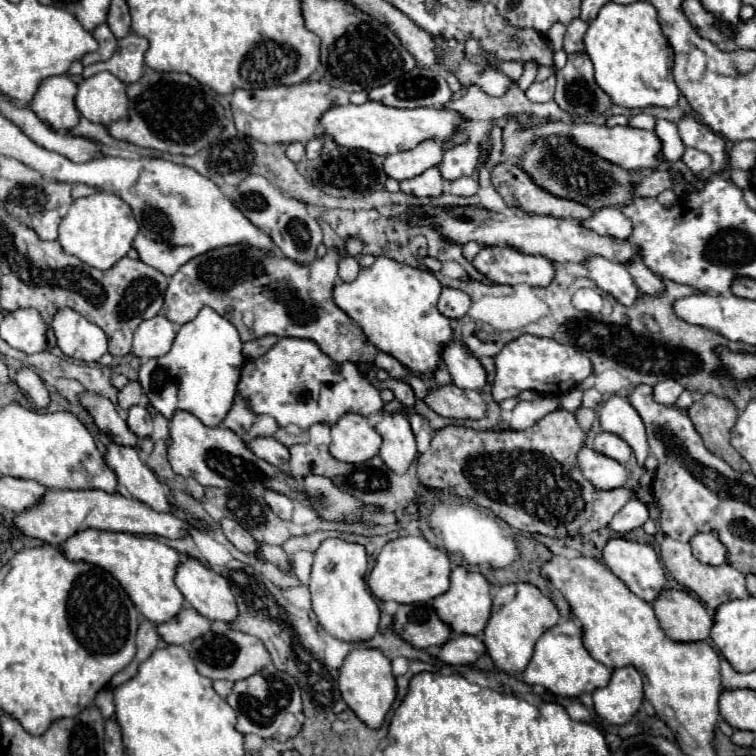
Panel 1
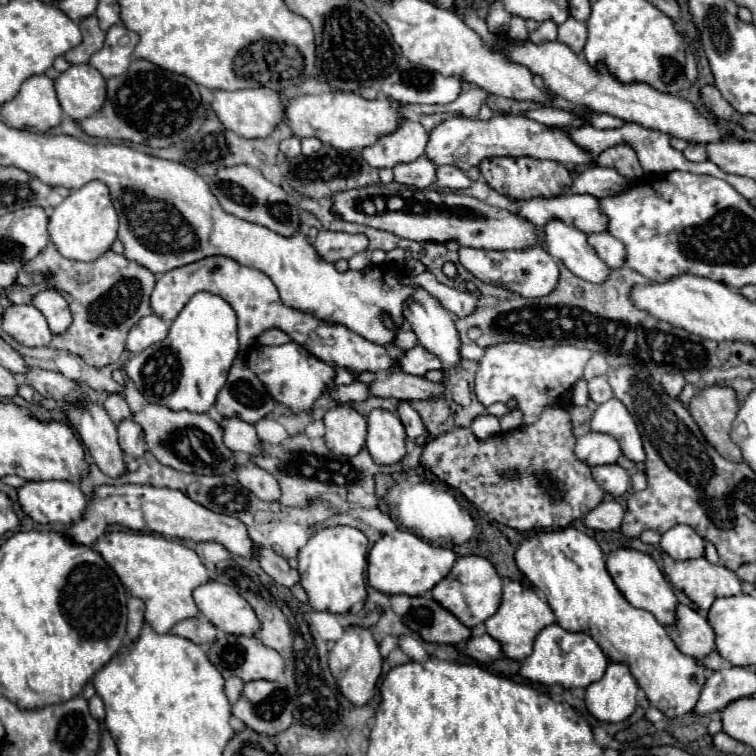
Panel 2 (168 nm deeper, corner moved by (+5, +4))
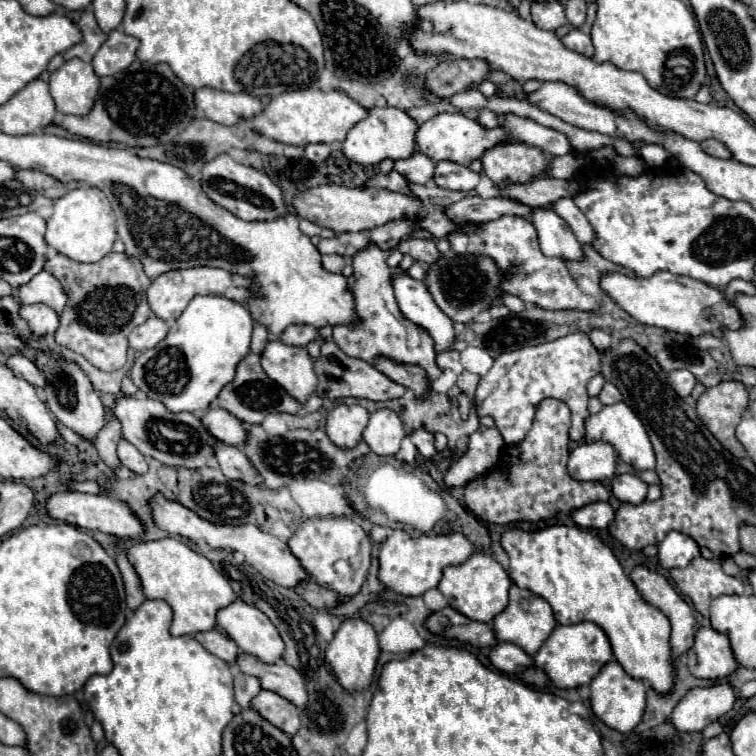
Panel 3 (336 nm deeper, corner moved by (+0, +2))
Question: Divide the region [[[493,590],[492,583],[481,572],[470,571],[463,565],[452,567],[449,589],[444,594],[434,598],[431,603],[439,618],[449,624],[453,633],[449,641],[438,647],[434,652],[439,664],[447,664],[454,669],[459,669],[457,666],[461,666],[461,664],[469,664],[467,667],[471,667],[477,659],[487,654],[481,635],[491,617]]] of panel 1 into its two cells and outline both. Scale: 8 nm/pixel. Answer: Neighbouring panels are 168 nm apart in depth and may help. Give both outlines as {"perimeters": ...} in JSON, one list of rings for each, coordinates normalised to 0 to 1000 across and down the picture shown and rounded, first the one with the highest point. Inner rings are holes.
{"perimeters":[[[[601,747],[595,761],[595,776],[571,795],[581,817],[594,825],[601,840],[636,841],[647,824],[652,803],[653,776],[636,757],[622,755],[612,747]]],[[[598,840],[594,848],[579,856],[574,862],[581,878],[595,880],[601,885],[610,878],[626,881],[631,872],[643,866],[643,854],[636,841]]]]}

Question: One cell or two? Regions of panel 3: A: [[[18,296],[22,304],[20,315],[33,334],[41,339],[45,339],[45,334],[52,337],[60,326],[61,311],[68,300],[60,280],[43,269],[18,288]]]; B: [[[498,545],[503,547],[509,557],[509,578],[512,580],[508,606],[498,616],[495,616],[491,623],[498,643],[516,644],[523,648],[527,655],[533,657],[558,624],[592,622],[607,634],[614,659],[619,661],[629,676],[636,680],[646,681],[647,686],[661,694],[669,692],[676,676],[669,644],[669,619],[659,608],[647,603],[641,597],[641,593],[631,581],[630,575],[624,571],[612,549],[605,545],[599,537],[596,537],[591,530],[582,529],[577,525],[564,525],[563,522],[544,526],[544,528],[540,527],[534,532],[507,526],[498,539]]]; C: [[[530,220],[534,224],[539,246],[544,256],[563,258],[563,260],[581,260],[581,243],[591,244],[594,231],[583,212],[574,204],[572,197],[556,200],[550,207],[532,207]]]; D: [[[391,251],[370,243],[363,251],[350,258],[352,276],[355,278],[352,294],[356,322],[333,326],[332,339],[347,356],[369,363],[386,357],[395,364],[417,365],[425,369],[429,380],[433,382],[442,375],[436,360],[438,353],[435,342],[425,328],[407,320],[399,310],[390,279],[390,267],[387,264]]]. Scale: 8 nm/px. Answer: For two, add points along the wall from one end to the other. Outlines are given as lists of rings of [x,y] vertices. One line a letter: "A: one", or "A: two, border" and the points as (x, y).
A: two, border (22, 305), (36, 302), (45, 303), (59, 315)
B: two, border (512, 583), (528, 589), (541, 597), (552, 610), (553, 616), (558, 623)
C: two, border (549, 207), (567, 224), (574, 237), (580, 243)
D: one

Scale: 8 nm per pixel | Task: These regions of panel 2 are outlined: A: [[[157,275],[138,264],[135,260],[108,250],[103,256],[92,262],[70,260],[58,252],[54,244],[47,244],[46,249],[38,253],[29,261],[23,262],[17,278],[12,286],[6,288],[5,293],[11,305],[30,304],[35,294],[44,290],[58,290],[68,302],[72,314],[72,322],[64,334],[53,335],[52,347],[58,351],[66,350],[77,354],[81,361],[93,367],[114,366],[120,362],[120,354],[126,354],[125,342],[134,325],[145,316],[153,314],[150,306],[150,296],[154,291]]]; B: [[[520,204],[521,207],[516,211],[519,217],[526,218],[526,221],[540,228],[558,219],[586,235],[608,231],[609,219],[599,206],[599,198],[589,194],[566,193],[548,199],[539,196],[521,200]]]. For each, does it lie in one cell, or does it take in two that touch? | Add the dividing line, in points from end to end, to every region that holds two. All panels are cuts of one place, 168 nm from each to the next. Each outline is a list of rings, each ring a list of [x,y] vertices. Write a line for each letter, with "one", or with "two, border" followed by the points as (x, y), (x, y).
A: one
B: one

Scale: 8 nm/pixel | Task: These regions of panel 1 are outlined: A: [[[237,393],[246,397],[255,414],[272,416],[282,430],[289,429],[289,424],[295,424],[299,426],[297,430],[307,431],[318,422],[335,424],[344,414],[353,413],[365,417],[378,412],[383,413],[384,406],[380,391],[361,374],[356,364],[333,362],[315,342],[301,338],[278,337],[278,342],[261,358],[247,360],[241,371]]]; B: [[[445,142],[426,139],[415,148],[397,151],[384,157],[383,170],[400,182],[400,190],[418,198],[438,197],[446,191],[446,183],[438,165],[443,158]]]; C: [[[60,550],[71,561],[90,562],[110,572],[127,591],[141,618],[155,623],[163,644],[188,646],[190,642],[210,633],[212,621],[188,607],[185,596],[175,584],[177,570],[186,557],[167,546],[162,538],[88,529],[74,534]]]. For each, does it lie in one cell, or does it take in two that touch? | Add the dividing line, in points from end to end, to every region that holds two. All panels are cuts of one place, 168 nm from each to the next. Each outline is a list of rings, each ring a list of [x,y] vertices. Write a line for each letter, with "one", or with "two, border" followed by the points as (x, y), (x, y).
A: one
B: two, border (437, 167), (432, 165), (421, 173), (403, 179), (400, 182)
C: two, border (186, 606), (169, 621), (156, 625)

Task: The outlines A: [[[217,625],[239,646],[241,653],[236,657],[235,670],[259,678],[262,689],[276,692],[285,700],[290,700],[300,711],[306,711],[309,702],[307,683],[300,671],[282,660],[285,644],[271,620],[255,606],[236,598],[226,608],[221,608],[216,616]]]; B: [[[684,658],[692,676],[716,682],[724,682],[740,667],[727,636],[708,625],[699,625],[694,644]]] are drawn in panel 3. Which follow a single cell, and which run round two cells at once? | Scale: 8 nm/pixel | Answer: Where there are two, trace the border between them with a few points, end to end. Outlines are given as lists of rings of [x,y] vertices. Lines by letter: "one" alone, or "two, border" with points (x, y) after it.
A: two, border (241, 652), (254, 655), (265, 663), (272, 663), (281, 659)
B: one

